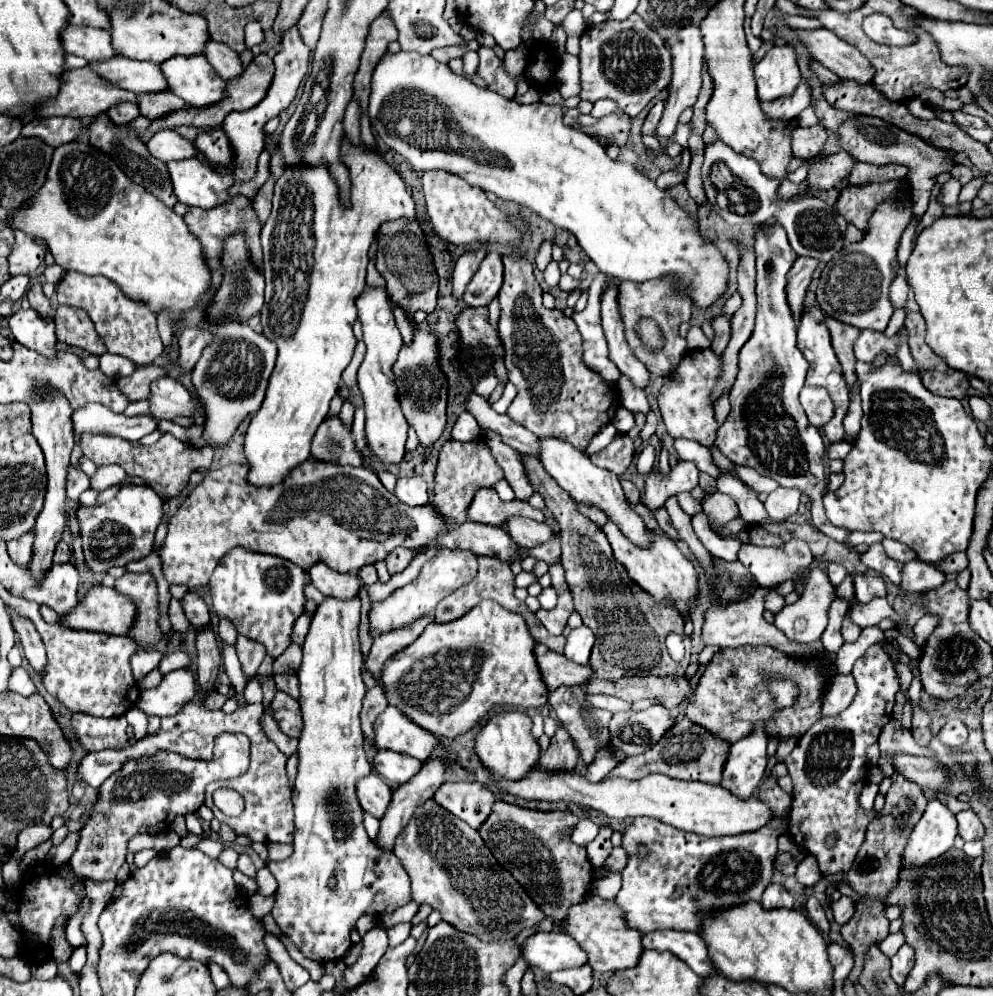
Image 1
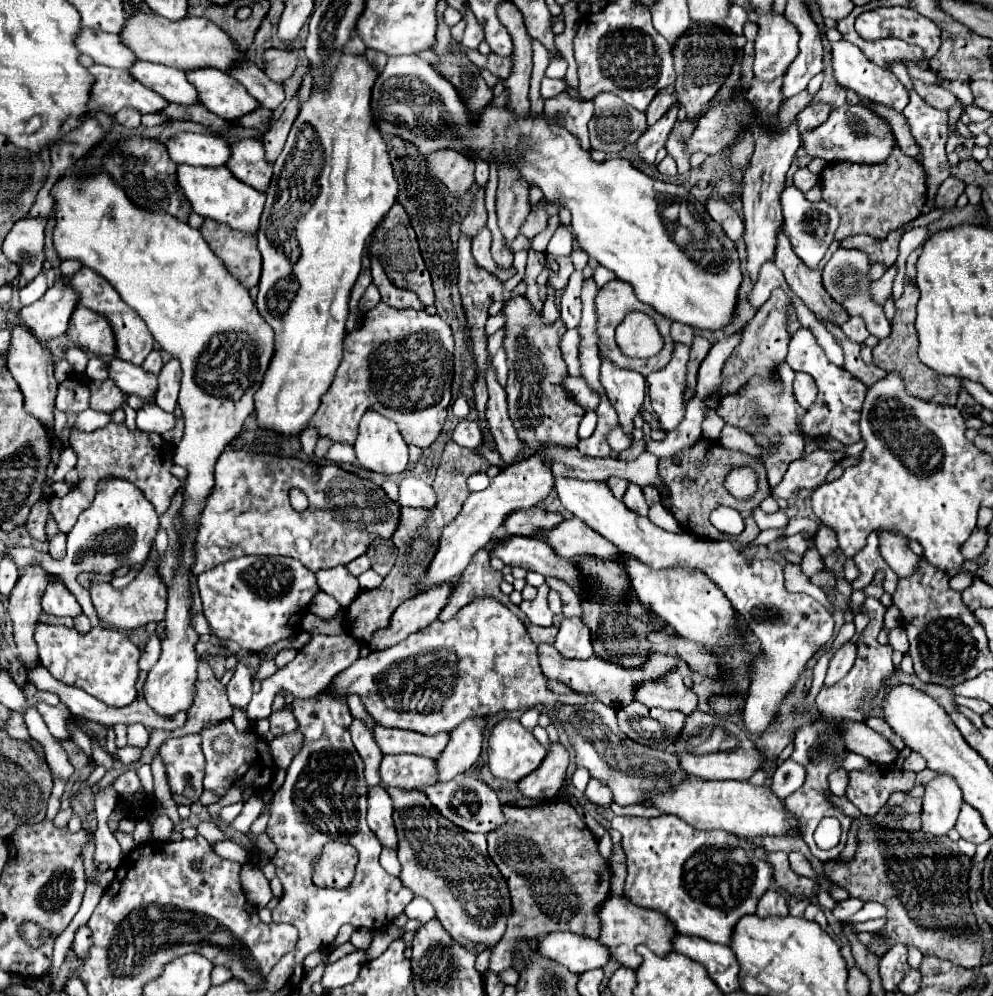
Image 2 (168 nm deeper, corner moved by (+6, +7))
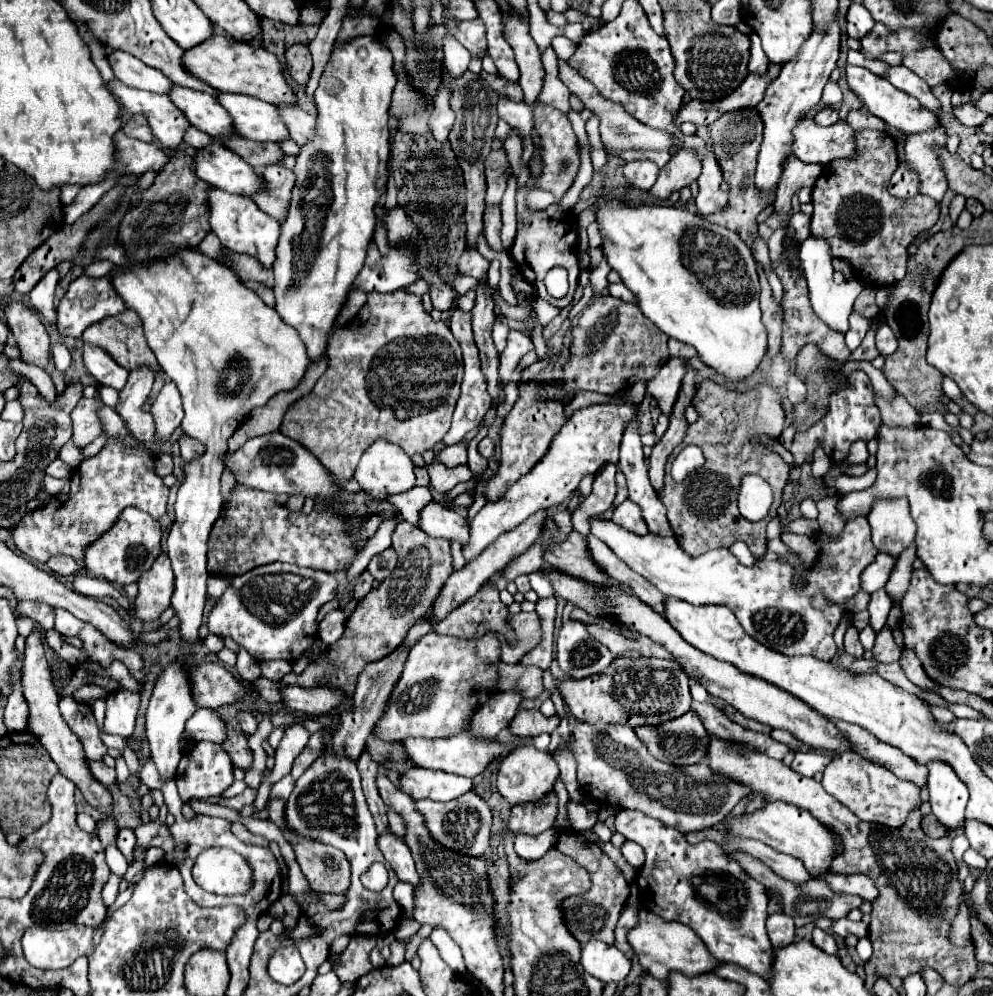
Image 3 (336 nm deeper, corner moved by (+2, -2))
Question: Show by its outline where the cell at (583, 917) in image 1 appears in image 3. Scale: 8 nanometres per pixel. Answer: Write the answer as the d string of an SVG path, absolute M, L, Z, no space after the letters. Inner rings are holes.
M646 909L640 911L640 925L628 933L628 941L636 957L640 959L642 969L656 979L668 979L672 971L680 971L694 977L706 975L714 973L714 969L720 965L720 961L714 959L714 955L710 955L704 941L698 939L698 935L690 927L682 923L666 923L656 913L650 913Z

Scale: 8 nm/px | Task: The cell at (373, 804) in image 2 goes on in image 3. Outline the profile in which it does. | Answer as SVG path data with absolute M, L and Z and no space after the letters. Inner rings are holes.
M386 831L382 837L378 837L378 847L382 849L386 861L394 867L400 881L410 883L412 887L422 885L422 879L414 867L414 859L406 843L402 843L392 831Z

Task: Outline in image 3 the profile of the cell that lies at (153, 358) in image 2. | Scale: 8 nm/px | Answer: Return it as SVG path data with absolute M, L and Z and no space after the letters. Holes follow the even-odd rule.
M108 441L96 457L82 461L74 469L70 483L66 501L50 501L22 515L12 529L14 545L32 561L46 563L52 555L68 555L84 567L84 551L118 521L126 507L150 509L154 519L160 519L168 507L168 487L154 473L154 459L140 449L118 445L118 441Z

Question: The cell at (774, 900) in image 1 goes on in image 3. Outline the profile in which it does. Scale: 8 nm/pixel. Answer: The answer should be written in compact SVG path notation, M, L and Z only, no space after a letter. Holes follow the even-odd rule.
M782 911L768 917L766 929L768 929L768 937L776 949L782 949L794 941L794 929L796 929L794 921Z

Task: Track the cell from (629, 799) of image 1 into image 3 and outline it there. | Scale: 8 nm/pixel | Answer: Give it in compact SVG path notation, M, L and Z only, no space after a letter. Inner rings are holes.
M782 801L768 803L768 807L760 809L758 813L734 817L728 823L728 831L738 835L738 837L758 839L758 841L770 845L772 849L776 849L780 853L786 853L786 855L800 859L814 877L830 873L832 859L838 857L838 849L840 849L838 841L828 831L828 827L822 825L810 811L800 809L796 805L790 805L790 803L782 803Z

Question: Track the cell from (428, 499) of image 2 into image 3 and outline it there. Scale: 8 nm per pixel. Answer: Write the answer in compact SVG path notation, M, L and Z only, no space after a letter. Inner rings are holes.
M430 501L422 509L420 525L422 525L422 531L426 531L430 537L442 537L450 543L460 543L462 547L470 539L468 521L462 515L458 515L454 509L436 501Z

